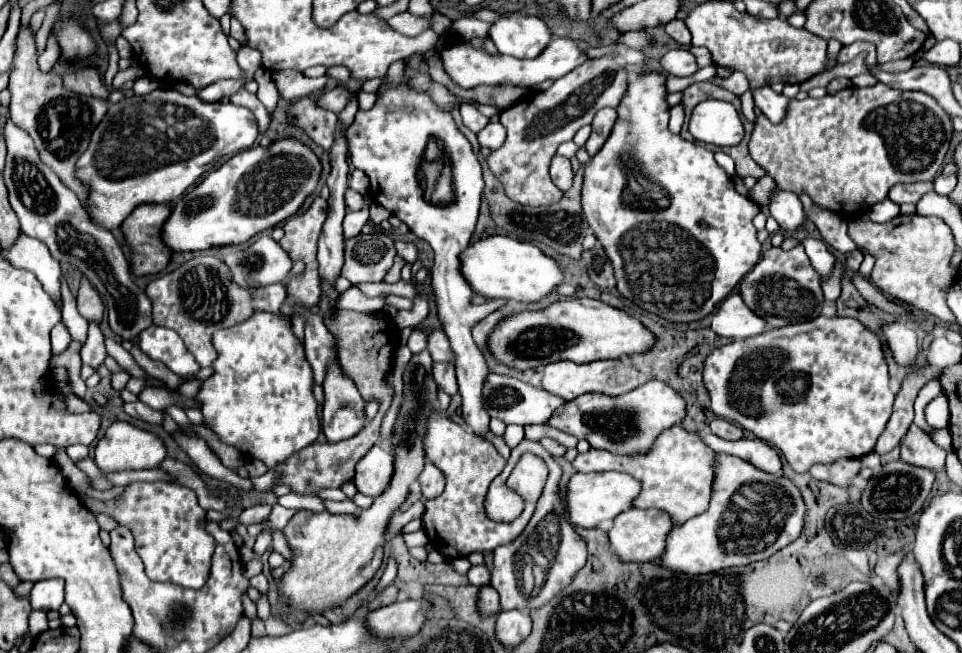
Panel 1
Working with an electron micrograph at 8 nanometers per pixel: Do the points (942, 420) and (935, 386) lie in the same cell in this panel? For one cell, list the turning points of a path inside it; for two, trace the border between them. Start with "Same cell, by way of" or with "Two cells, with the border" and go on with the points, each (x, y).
Two cells, with the border (935, 428), (927, 423), (924, 410), (935, 397), (944, 394)

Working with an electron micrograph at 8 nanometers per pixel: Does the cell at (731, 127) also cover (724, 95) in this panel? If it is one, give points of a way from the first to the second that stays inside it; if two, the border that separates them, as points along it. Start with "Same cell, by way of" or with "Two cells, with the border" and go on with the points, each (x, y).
Two cells, with the border (697, 142), (690, 132), (690, 120), (695, 107), (699, 103), (707, 99), (728, 101), (736, 107), (736, 110), (740, 111)

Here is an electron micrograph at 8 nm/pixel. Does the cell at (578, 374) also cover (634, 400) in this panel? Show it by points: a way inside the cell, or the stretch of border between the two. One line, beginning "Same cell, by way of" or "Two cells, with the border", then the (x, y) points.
Two cells, with the border (566, 402), (576, 399), (579, 395), (592, 392), (612, 396), (624, 395), (636, 389), (643, 381)

